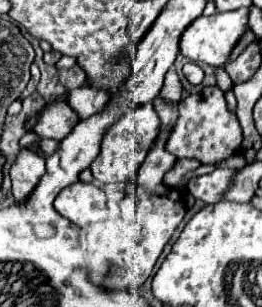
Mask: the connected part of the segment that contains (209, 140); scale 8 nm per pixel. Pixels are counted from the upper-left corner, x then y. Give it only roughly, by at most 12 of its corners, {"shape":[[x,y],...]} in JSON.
{"shape":[[220,87],[180,101],[166,141],[174,157],[214,165],[242,151]]}

